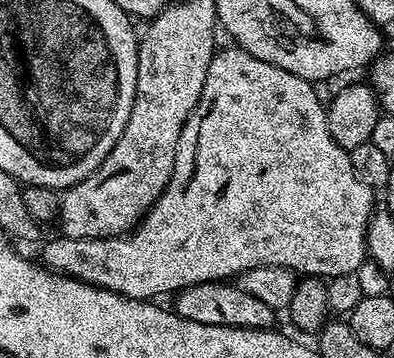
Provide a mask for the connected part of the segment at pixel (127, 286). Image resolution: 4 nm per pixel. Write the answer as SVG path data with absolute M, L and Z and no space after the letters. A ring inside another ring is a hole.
M228 45L227 48L216 50L213 61L209 61L209 73L205 77L205 85L201 89L201 97L197 101L197 105L193 109L193 113L189 117L189 121L185 121L185 129L181 133L179 138L179 144L177 145L177 157L175 158L175 164L173 165L173 173L171 174L171 180L169 185L161 193L161 197L153 206L147 211L147 214L139 220L138 227L134 231L126 235L115 235L111 239L69 239L66 237L58 237L59 239L51 239L47 244L44 242L43 247L43 259L42 262L46 264L50 270L59 272L60 275L69 275L72 279L80 279L83 283L92 283L94 287L102 287L104 291L112 291L118 295L127 295L131 299L145 299L148 301L158 300L158 295L167 294L168 297L174 296L176 293L183 290L185 287L192 287L198 283L213 283L216 281L227 281L232 277L238 277L243 274L244 271L249 269L257 269L261 265L277 265L278 267L288 267L291 271L298 273L303 277L326 277L328 280L333 280L339 276L354 276L358 267L362 265L368 258L367 249L367 226L370 223L371 216L373 214L373 208L376 206L373 196L373 189L361 179L357 172L353 169L353 164L350 161L350 150L341 145L337 145L337 141L333 141L333 137L329 133L329 125L327 124L327 109L324 100L319 100L319 95L315 92L316 84L309 79L302 79L297 77L293 73L289 73L285 69L281 69L277 65L269 65L269 61L261 61L257 57L253 57L253 53L249 53L245 49L236 47L234 45Z

